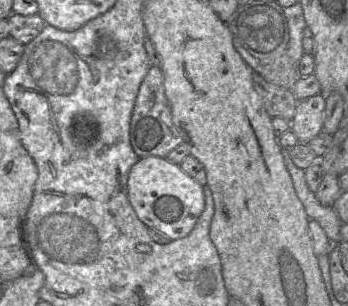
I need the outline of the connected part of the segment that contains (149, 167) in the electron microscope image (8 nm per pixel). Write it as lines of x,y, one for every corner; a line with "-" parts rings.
150,156
140,158
129,172
127,181
127,192
129,202
137,217
149,228
156,229
171,240
186,237
194,228
200,215
205,208
205,195
203,187
186,172
180,165
170,162
161,157

